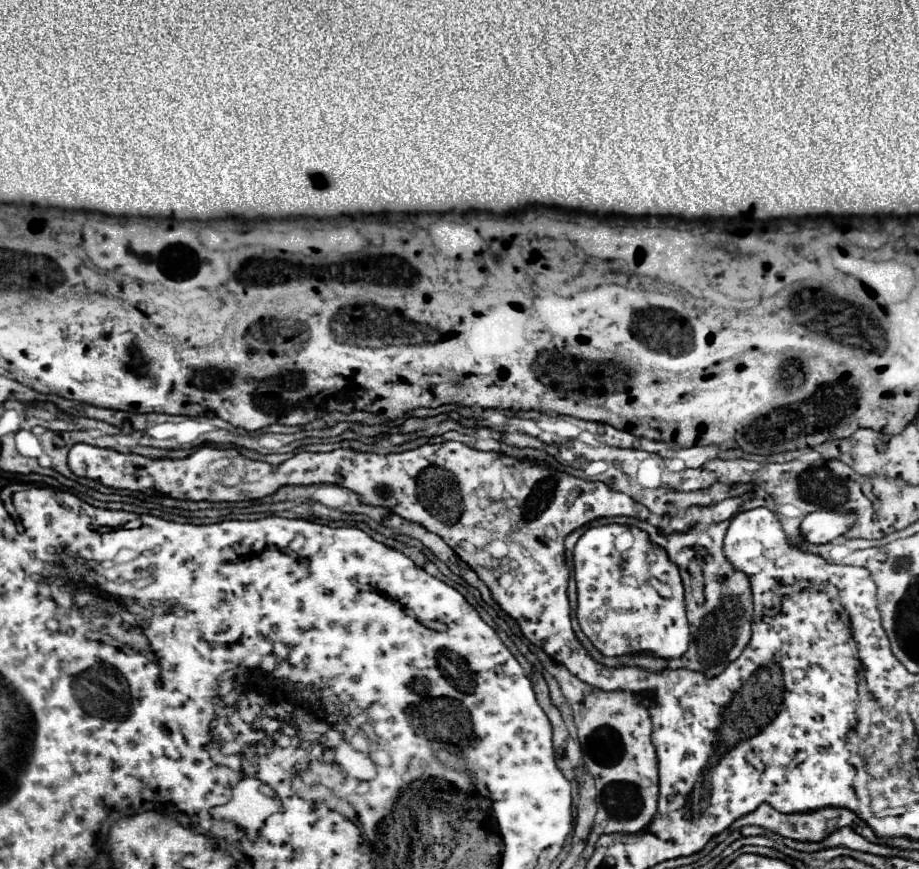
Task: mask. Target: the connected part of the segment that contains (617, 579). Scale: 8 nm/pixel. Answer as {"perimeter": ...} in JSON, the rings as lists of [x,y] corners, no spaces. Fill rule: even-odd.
{"perimeter":[[[597,525],[589,527],[577,541],[573,549],[574,576],[576,579],[577,597],[577,621],[583,629],[583,633],[591,639],[591,643],[603,653],[603,655],[623,655],[633,651],[651,651],[655,657],[675,659],[681,657],[687,651],[691,631],[685,615],[685,595],[683,595],[683,583],[677,565],[669,559],[667,551],[659,545],[655,545],[649,535],[637,527],[629,525]],[[631,531],[635,535],[635,543],[629,551],[621,553],[615,547],[615,539],[623,533]]]}

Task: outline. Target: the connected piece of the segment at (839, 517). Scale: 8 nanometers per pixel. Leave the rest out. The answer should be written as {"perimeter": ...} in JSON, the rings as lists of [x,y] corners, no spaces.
{"perimeter":[[[815,511],[803,519],[801,531],[809,543],[829,543],[845,535],[855,521],[855,511]]]}

